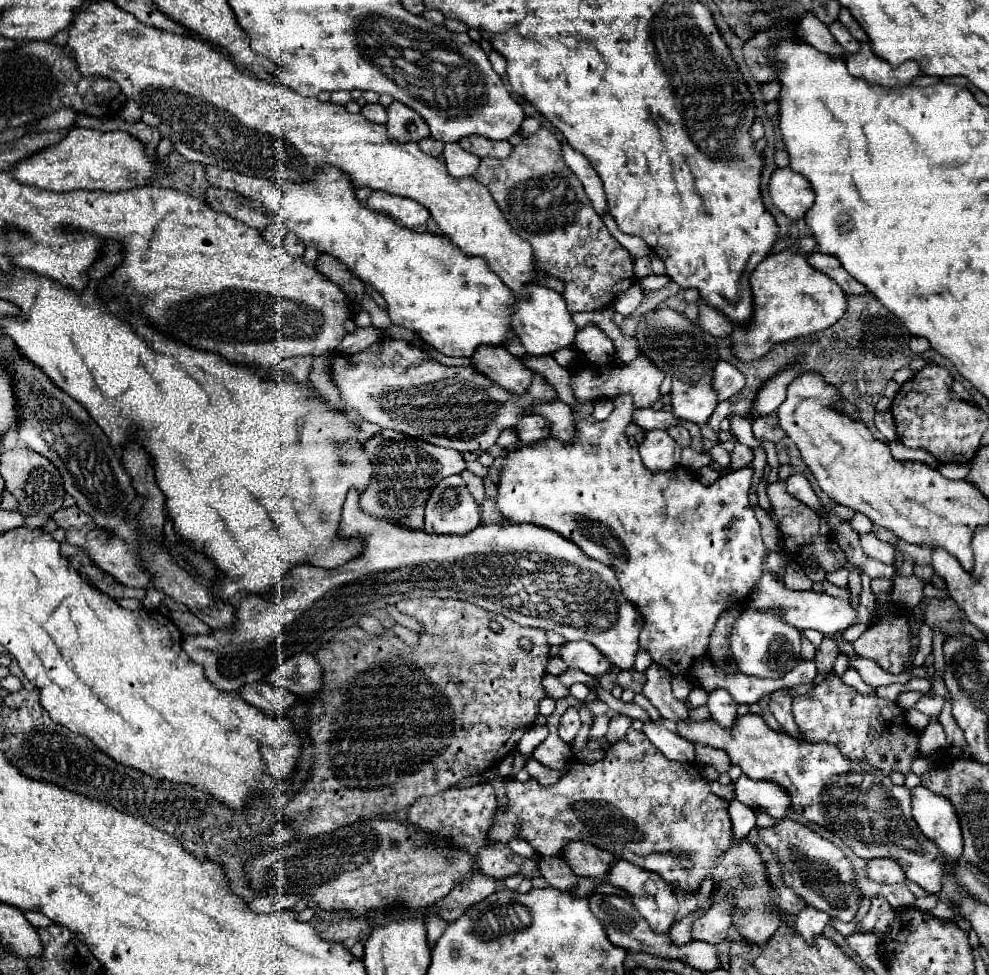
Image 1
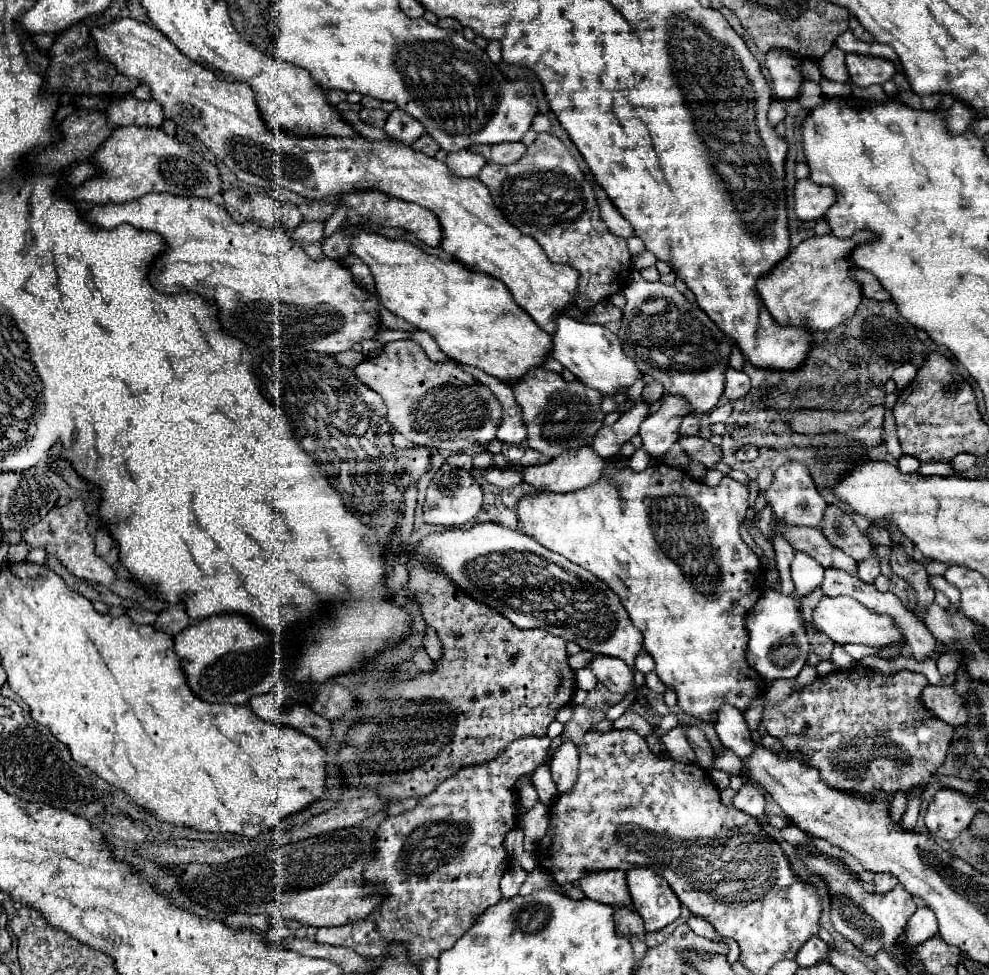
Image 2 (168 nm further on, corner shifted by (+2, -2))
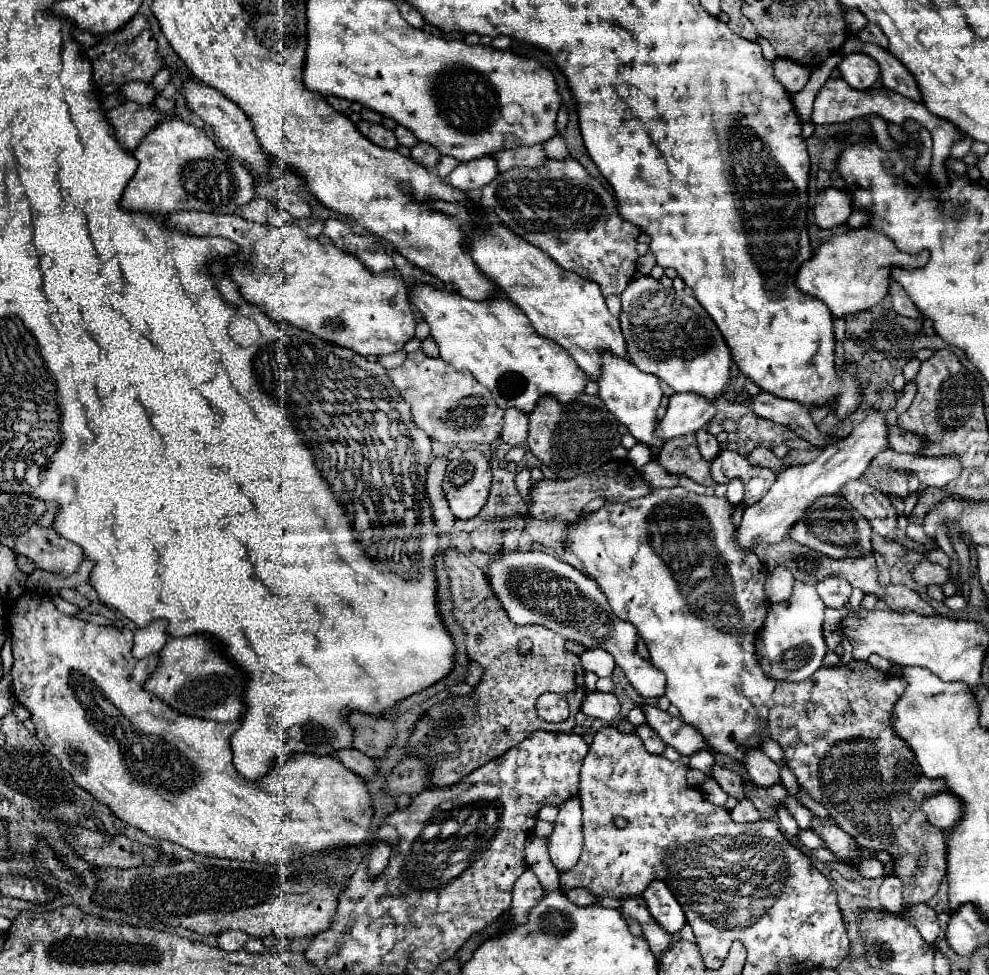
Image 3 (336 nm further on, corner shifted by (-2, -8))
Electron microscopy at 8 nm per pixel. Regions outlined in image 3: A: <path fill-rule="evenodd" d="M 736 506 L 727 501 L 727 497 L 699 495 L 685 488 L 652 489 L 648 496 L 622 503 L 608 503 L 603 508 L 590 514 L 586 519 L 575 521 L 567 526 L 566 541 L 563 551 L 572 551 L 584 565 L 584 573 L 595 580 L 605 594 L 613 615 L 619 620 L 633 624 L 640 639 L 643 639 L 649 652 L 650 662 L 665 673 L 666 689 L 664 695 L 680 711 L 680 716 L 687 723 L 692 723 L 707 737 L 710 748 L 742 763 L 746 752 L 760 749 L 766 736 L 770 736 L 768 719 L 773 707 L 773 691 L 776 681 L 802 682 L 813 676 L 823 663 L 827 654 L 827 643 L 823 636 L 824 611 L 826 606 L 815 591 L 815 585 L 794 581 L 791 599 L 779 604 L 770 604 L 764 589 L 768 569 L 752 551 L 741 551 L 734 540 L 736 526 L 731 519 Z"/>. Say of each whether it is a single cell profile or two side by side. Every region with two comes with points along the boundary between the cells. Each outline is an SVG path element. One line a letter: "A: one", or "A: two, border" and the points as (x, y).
A: two, border (770, 604), (762, 626), (756, 634), (755, 653), (761, 669), (769, 677), (776, 680)

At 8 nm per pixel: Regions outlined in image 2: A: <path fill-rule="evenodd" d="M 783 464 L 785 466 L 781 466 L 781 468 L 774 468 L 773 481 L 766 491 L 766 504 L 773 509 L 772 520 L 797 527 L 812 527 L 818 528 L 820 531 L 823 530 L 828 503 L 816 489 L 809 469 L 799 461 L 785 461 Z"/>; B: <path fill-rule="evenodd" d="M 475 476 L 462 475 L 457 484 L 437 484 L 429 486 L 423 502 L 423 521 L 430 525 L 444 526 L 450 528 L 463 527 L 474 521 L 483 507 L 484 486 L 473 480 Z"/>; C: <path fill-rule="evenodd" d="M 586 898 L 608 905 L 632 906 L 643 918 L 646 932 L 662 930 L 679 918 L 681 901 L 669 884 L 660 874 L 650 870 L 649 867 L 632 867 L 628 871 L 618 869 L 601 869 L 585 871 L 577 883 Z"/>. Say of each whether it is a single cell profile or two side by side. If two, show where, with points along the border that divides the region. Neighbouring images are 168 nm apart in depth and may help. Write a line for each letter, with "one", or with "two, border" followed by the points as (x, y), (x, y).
A: one
B: one
C: two, border (626, 871), (625, 885), (632, 905)

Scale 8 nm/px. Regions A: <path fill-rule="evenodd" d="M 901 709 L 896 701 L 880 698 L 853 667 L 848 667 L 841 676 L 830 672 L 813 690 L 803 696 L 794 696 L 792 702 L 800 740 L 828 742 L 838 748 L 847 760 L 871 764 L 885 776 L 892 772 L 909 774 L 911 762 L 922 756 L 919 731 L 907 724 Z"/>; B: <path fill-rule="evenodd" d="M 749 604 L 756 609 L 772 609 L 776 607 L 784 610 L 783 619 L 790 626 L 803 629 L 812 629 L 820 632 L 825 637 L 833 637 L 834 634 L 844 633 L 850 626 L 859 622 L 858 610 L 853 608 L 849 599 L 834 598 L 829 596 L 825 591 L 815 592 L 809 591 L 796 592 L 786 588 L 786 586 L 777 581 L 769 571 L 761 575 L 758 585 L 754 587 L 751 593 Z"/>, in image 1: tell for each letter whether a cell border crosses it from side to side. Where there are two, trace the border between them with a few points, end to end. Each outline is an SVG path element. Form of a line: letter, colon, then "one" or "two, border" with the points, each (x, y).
A: two, border (839, 676), (845, 684), (850, 684), (857, 690), (867, 693), (874, 691)
B: one

